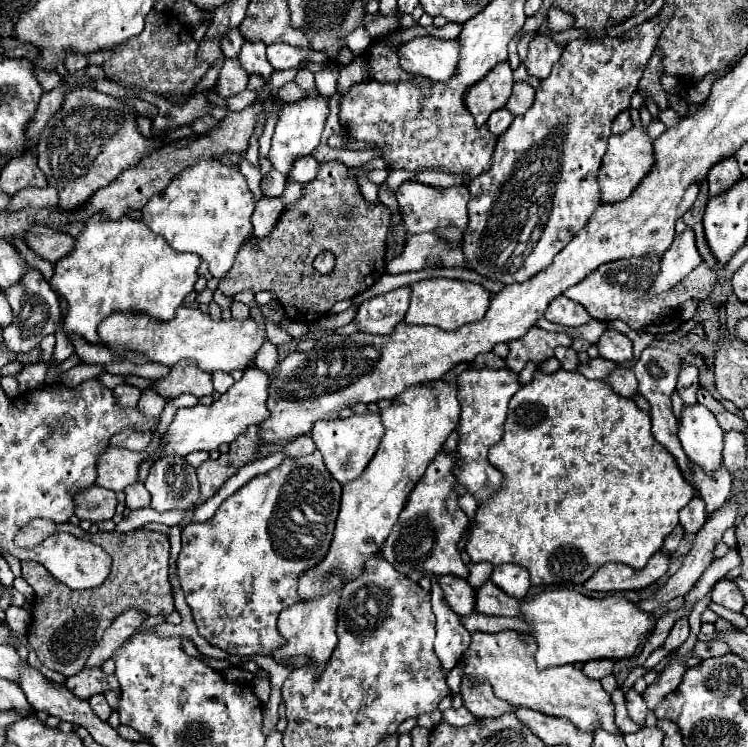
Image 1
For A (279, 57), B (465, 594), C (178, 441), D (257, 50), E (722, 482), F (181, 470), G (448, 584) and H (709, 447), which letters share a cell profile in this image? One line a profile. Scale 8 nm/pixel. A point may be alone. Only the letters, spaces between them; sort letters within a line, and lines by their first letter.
A
B G
C
D
E
F
H

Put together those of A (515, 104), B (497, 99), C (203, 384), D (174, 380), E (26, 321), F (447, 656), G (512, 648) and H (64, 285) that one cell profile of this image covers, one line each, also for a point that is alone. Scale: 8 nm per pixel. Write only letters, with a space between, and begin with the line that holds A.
A
B
C D
E
F
G
H

